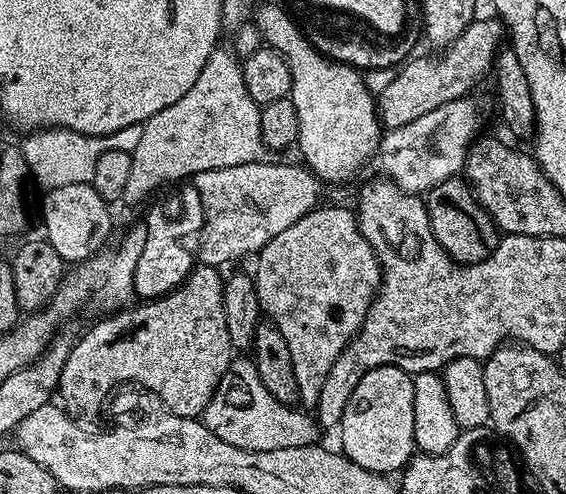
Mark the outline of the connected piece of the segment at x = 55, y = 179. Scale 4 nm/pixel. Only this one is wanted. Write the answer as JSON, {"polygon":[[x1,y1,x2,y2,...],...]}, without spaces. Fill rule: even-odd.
{"polygon":[[134,125,110,133,108,137,90,137,68,129,40,129,28,132,24,136,27,138,21,141,21,148,30,180,34,184,36,181,43,191,69,187,69,183,90,183,97,167,97,159,101,159,103,152,106,149,116,149,131,154,141,140,142,130,142,125]]}

